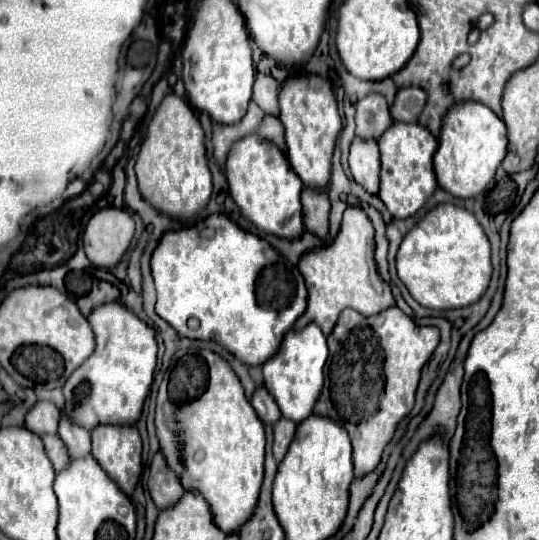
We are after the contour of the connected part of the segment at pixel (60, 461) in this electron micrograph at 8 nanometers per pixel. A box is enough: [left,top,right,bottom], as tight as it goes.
[42,434,70,470]

